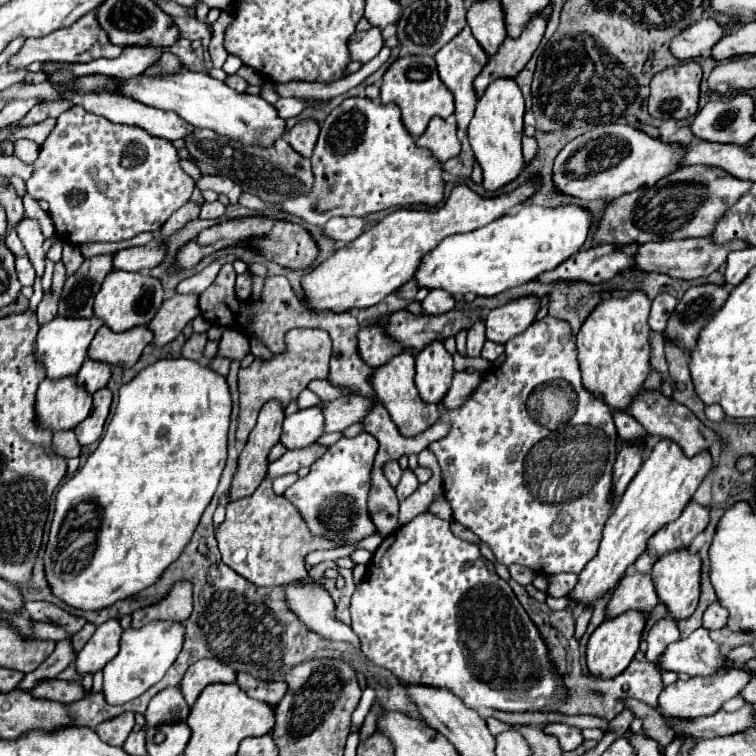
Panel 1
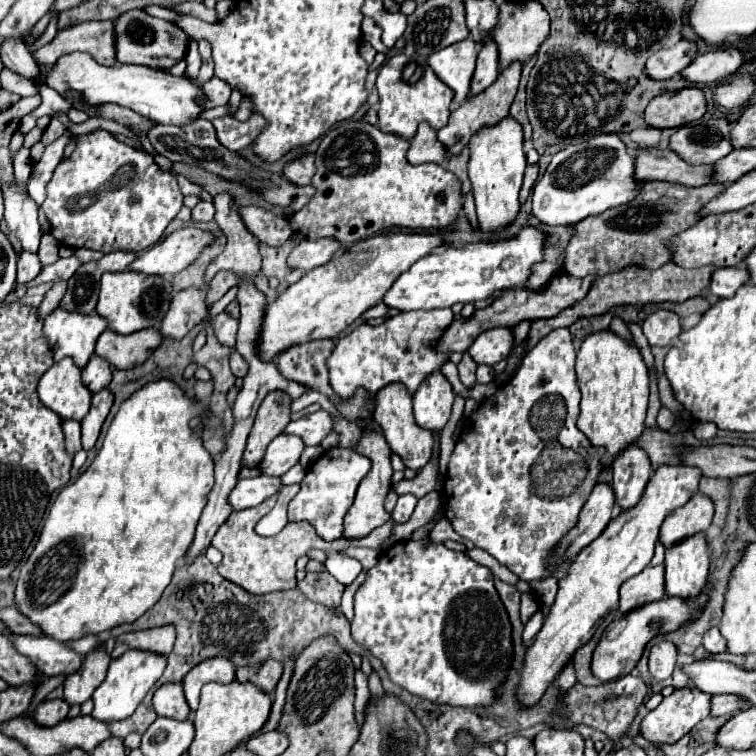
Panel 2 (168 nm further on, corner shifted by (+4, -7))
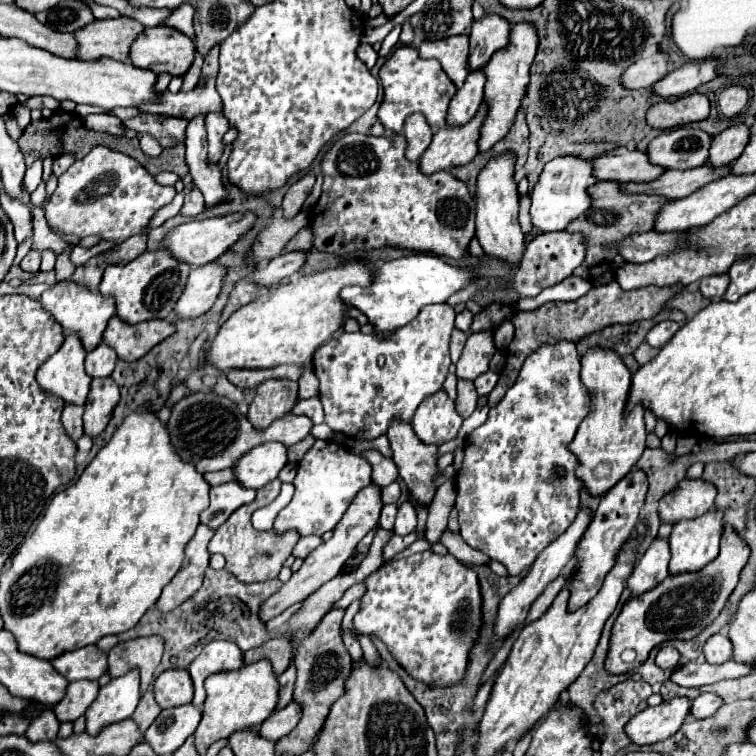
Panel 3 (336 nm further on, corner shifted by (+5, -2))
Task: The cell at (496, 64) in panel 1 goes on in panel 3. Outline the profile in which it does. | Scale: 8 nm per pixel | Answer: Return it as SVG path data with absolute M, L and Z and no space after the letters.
M482 101L480 111L464 127L442 127L434 133L430 147L420 159L422 173L430 175L434 171L450 171L456 165L466 165L478 153L480 127L484 125L484 113L488 103Z

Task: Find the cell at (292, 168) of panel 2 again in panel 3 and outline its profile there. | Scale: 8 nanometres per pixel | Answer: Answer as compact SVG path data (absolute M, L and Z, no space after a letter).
M310 171L310 173L306 173L304 177L300 177L296 183L292 183L288 187L288 191L284 195L284 201L282 201L282 213L284 213L284 217L290 219L290 217L294 217L302 209L304 199L312 191L314 179L316 179L316 175Z

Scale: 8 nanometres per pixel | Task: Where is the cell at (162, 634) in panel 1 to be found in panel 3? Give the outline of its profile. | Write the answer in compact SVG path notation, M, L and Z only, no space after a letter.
M134 667L122 677L100 687L98 697L86 711L86 731L96 735L102 727L128 719L140 701L140 671Z

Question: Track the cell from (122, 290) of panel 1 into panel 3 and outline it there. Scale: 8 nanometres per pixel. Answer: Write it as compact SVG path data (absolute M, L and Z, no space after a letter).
M156 249L152 253L142 253L126 265L108 265L100 283L100 293L104 297L114 297L116 315L130 325L150 319L166 319L182 295L188 271L190 267L176 261L166 249Z

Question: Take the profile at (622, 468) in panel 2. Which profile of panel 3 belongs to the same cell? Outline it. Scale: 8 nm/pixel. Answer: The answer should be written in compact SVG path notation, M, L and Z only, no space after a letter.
M634 469L624 479L620 479L620 483L616 483L616 487L612 487L612 491L608 491L604 495L604 499L600 501L600 505L594 513L592 525L584 533L580 547L574 555L576 557L576 575L574 575L572 589L570 589L570 601L568 601L570 611L578 609L580 605L586 605L598 593L606 573L614 567L614 559L616 559L620 545L632 535L632 529L640 521L640 511L642 511L642 505L646 499L646 491L648 491L648 479L646 479L644 471Z

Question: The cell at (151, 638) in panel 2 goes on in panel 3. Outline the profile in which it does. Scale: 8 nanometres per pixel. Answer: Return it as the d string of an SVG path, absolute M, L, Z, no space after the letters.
M158 635L150 637L138 637L130 641L120 641L112 651L108 653L108 669L110 677L120 677L132 667L140 667L140 677L142 677L142 693L152 681L154 669L160 665L164 653L164 639Z

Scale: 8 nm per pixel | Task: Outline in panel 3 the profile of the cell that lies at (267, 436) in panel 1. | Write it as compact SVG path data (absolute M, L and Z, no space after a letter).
M268 379L256 387L256 397L250 403L248 421L264 431L276 419L290 413L298 399L298 383L290 379Z

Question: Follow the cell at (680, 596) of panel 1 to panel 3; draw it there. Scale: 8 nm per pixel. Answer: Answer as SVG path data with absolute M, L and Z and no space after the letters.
M710 511L698 519L684 519L670 533L670 575L696 573L714 561L720 549L722 513Z

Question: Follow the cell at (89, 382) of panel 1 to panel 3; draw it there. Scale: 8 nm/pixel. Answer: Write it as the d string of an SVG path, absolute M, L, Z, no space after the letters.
M100 343L92 353L86 355L86 373L96 379L96 377L108 377L114 371L114 363L116 363L116 353Z

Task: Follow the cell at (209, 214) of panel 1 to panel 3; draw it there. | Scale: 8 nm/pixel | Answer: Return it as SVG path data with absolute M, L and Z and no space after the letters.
M194 187L194 189L184 197L184 207L182 207L180 213L182 213L182 215L190 215L190 217L196 217L196 215L200 215L204 209L206 209L204 199L202 199L200 191Z

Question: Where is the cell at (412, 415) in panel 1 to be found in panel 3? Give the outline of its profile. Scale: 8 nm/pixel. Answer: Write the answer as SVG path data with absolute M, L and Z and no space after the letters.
M392 423L386 435L394 451L392 459L398 465L400 477L408 485L412 497L416 497L422 503L430 503L436 489L442 483L440 477L436 477L438 447L420 443L410 423Z

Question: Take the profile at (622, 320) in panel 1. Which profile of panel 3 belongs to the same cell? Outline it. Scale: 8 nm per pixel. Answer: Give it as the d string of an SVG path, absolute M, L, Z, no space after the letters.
M604 347L588 349L582 355L580 377L590 391L590 411L582 419L578 433L570 443L570 451L578 455L580 465L576 469L576 475L584 481L584 487L590 489L592 495L602 495L628 471L632 471L646 447L644 407L642 403L638 403L634 409L626 411L632 373L626 367L624 359L616 355L616 351L604 351Z

